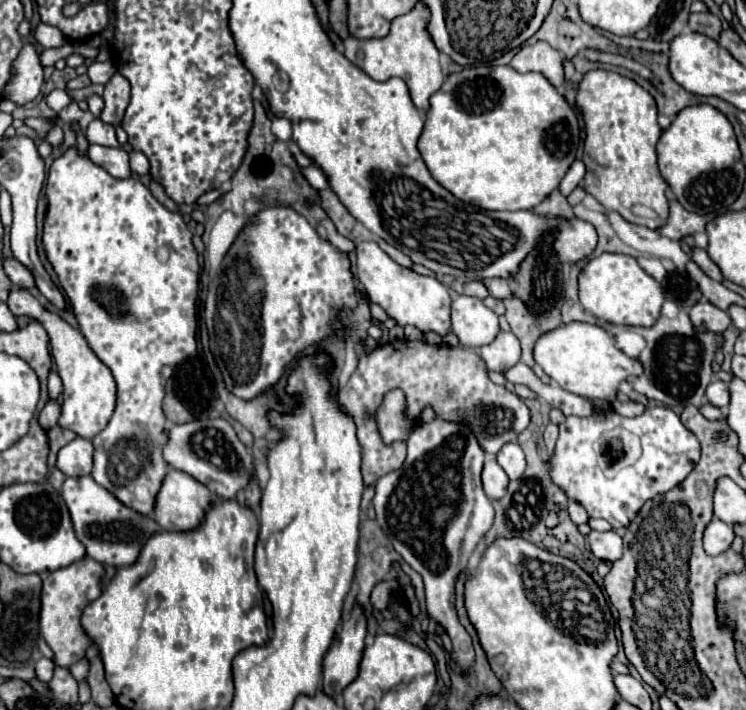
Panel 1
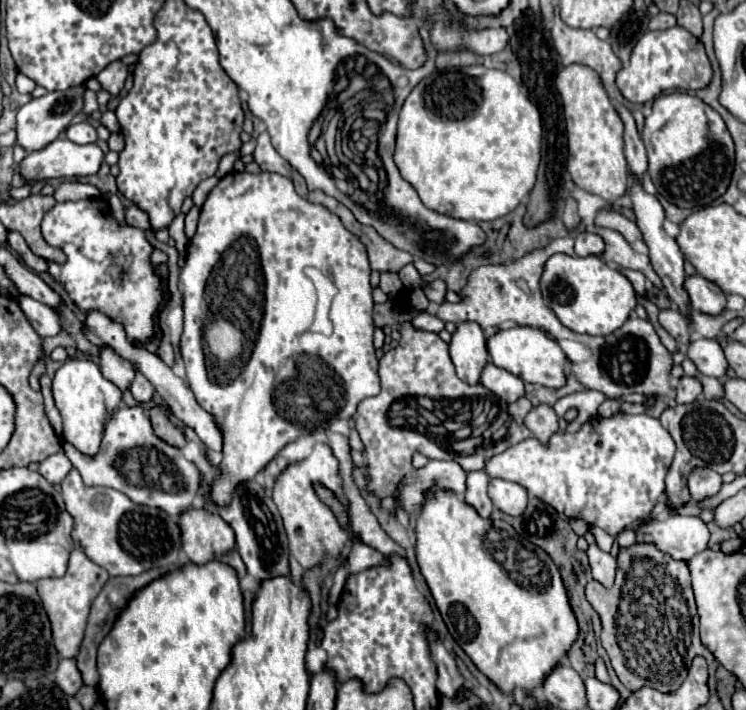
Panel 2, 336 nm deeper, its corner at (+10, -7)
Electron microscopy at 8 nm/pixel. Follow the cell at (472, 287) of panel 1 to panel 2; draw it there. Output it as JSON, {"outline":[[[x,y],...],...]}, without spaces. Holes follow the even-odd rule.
{"outline":[[[436,279],[436,281],[432,281],[426,289],[424,289],[424,293],[426,293],[426,297],[430,299],[430,301],[434,301],[436,305],[442,305],[444,301],[446,301],[446,283],[442,281],[442,279]]]}

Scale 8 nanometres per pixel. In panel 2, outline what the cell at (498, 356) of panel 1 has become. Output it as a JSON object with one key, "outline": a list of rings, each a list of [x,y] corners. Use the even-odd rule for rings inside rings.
{"outline":[[[488,363],[480,375],[480,383],[488,387],[492,393],[502,397],[504,401],[516,401],[524,395],[524,383],[520,377],[508,373],[502,367],[496,367],[494,363]]]}

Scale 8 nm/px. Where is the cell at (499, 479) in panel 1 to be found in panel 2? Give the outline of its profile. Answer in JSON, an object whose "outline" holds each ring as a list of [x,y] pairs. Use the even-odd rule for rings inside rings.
{"outline":[[[470,471],[468,473],[466,503],[470,507],[474,507],[480,517],[490,517],[490,513],[494,509],[494,503],[488,497],[488,483],[490,483],[490,477],[484,471]]]}

